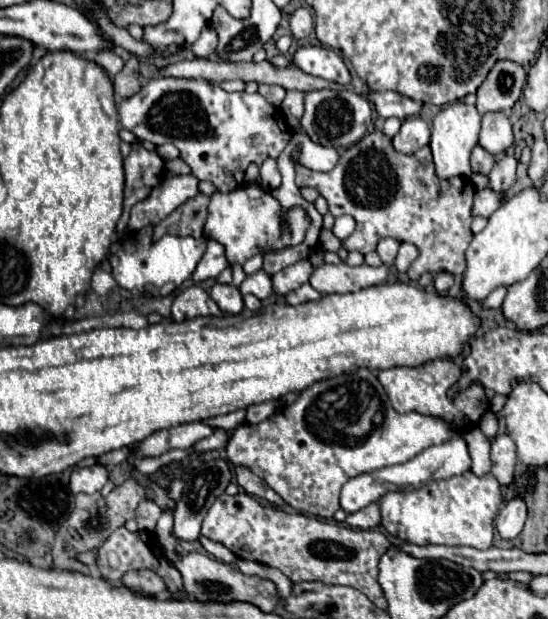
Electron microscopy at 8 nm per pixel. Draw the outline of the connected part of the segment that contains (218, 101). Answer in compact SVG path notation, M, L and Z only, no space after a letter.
M159 77L145 83L133 97L123 99L117 105L123 129L131 131L139 141L151 141L155 145L173 143L181 151L181 159L191 167L191 173L201 181L211 181L219 193L229 193L243 185L245 169L251 163L261 165L267 157L277 159L291 139L289 125L279 109L269 105L259 93L227 93L217 85L203 79L175 79Z

